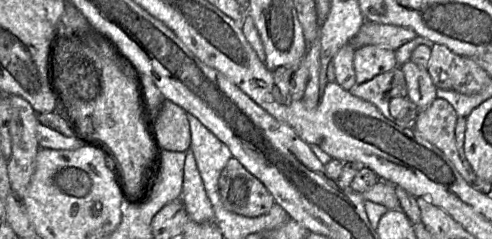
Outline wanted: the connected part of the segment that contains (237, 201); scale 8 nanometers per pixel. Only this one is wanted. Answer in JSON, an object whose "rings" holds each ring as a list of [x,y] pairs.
{"rings":[[[234,156],[222,169],[219,194],[224,207],[238,215],[258,217],[269,212],[275,201],[265,185]]]}

